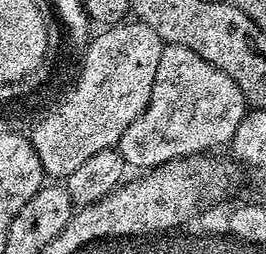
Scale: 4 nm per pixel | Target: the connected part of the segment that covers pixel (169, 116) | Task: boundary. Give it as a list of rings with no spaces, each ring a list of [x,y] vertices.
[[[167,46],[159,63],[146,112],[142,114],[139,120],[134,122],[130,128],[130,133],[136,135],[138,146],[148,149],[152,147],[154,138],[158,135],[168,133],[170,129],[188,129],[188,131],[194,131],[194,139],[198,139],[198,143],[207,145],[210,151],[214,151],[222,145],[233,144],[236,128],[243,122],[247,112],[246,96],[243,95],[240,87],[230,76],[224,75],[218,68],[212,67],[206,60],[196,56],[194,52],[178,46]]]

